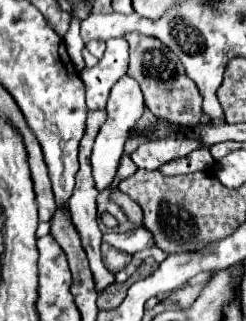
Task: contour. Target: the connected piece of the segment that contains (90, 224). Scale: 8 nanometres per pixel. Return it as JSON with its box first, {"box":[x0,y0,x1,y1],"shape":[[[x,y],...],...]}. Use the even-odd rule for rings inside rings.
{"box":[69,110,115,294],"shape":[[[95,110],[95,112],[89,112],[87,116],[87,130],[85,130],[85,136],[81,140],[81,146],[79,146],[79,172],[77,172],[77,184],[75,184],[75,190],[73,190],[73,196],[71,196],[71,202],[69,202],[69,212],[71,212],[71,222],[75,226],[75,230],[79,232],[79,238],[81,238],[81,246],[87,254],[87,260],[89,260],[89,268],[91,268],[91,274],[93,274],[93,282],[95,282],[95,290],[101,294],[107,286],[111,286],[115,282],[115,274],[111,270],[107,270],[101,262],[101,230],[97,228],[97,206],[95,206],[95,196],[97,196],[97,190],[95,190],[95,184],[93,184],[93,178],[91,178],[91,162],[89,162],[89,156],[91,156],[91,148],[93,148],[93,140],[99,132],[99,128],[103,126],[107,118],[107,112],[105,110]]]}

